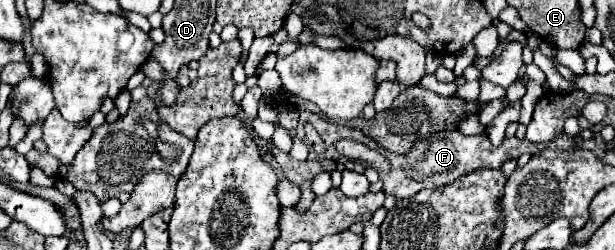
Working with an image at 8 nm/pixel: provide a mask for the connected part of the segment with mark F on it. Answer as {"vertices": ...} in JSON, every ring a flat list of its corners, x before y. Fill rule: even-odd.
{"vertices":[[443,131,433,133,427,139,416,141,414,147,407,154,398,155,392,158,389,154,392,169,388,173,379,171,380,180,383,183,382,191,386,195,392,195,396,199,408,199,414,193,422,191,422,189,440,189,446,183,454,183,456,179,480,171,480,169,500,169,504,165,504,161,508,159,518,159,522,153,528,151,526,147,526,139,518,139,518,137,504,137,502,145,496,149,492,147,488,133,482,135,472,135,466,137,460,131]]}

